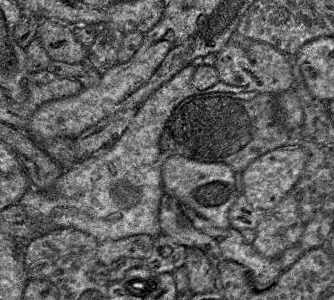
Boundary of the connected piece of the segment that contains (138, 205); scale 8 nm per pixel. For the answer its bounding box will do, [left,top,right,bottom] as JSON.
[19,64,252,243]

